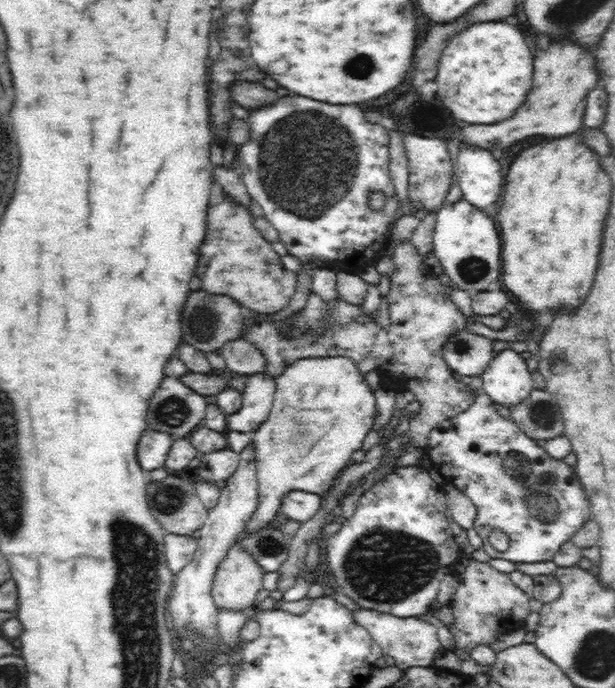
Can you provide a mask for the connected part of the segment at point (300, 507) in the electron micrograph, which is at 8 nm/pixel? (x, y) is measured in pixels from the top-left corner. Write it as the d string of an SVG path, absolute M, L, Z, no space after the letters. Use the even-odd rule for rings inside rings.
M303 490L288 492L281 500L280 513L284 512L288 519L300 523L310 520L322 507L322 497L319 494Z

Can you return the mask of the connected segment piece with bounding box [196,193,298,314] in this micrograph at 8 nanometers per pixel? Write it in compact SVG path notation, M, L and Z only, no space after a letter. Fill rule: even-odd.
M224 193L222 202L208 206L207 228L196 270L206 292L233 298L254 314L274 314L290 302L297 289L297 273L281 265L281 256L254 227L254 217L247 207Z

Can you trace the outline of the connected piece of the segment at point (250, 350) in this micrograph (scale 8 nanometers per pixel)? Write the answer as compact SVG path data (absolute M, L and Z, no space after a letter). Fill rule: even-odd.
M244 338L228 341L221 348L221 355L227 365L226 371L230 373L248 376L266 371L267 368L262 351Z

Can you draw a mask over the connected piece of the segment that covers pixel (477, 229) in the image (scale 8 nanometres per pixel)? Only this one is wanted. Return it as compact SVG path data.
M462 198L458 202L445 203L436 213L433 253L440 260L443 272L460 290L471 294L488 290L500 278L500 234L494 220L482 210Z

